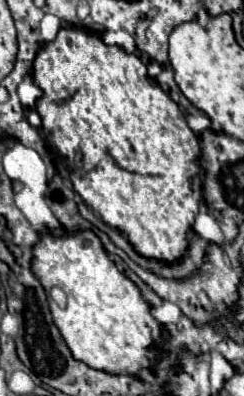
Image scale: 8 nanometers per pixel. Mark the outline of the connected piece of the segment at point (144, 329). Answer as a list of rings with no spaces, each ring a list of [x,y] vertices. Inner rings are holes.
[[[93,230],[75,234],[45,232],[33,246],[31,270],[45,292],[53,286],[65,292],[65,308],[59,308],[53,300],[49,300],[49,306],[55,326],[77,360],[109,374],[127,372],[131,376],[137,376],[141,368],[153,366],[153,360],[159,356],[153,344],[161,344],[161,324],[151,316],[139,288],[117,270]]]

